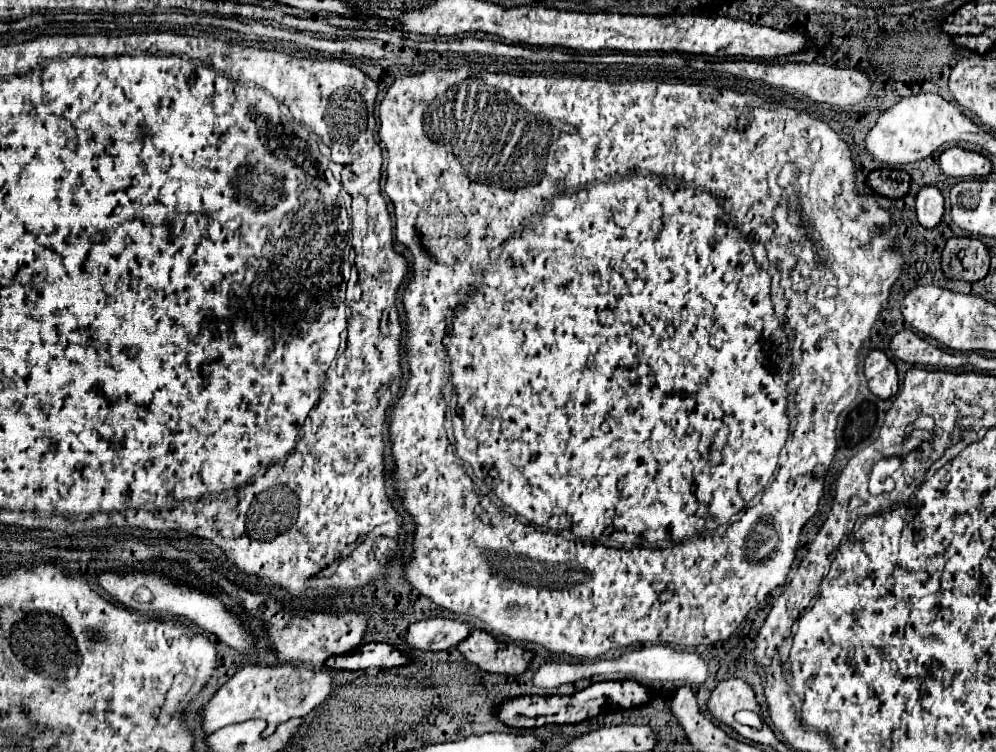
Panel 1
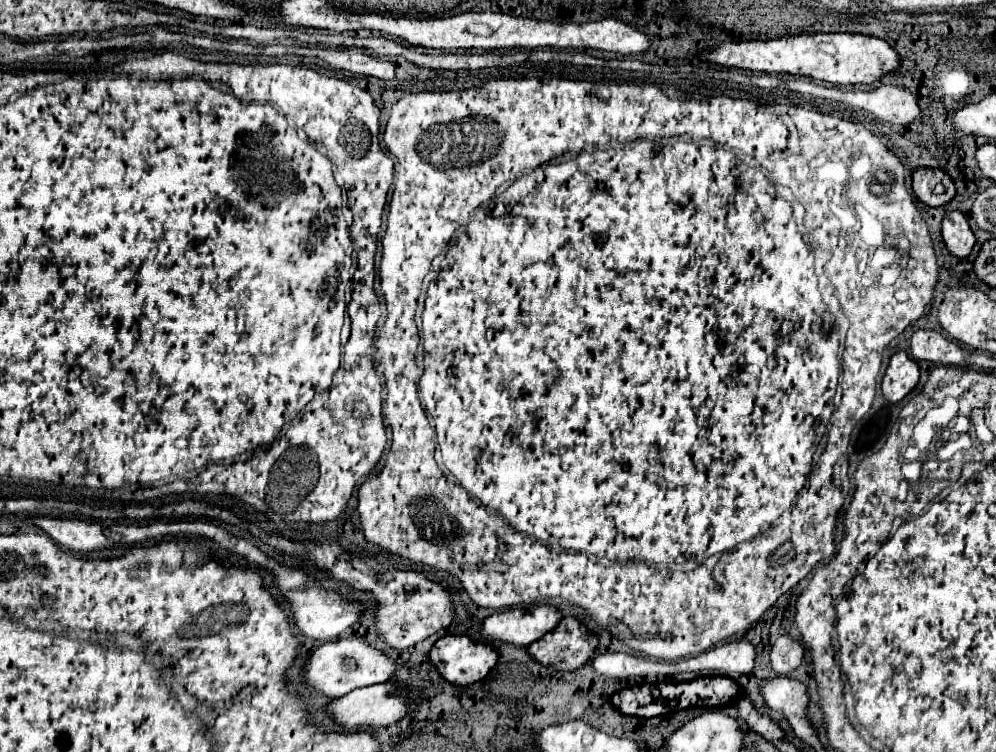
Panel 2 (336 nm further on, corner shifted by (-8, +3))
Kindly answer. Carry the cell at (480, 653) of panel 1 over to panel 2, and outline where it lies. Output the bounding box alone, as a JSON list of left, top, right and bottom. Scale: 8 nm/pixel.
[528,616,598,670]

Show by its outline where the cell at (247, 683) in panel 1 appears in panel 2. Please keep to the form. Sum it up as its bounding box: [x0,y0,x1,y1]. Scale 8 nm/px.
[306,636,396,698]

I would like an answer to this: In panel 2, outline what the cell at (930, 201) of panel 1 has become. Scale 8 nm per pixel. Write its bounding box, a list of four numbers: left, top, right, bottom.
[942,212,974,258]

